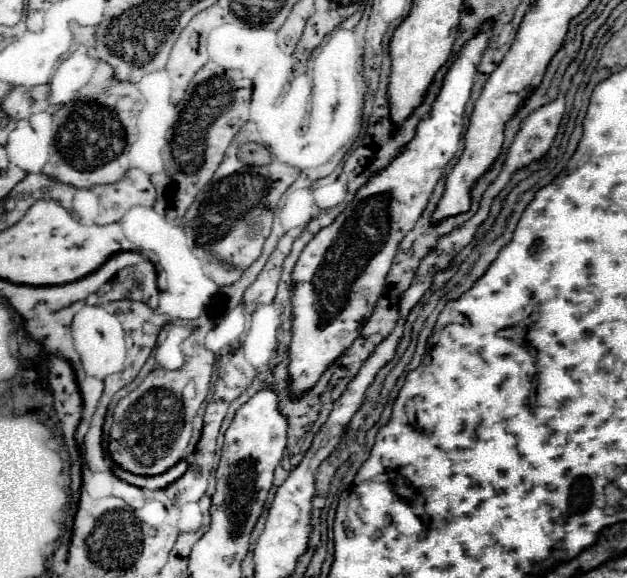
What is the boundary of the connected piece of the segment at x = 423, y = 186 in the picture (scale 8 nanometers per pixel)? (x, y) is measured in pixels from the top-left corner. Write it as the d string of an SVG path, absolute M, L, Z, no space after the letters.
M484 24L482 30L478 32L478 36L472 38L460 50L456 62L450 66L450 70L444 78L444 86L442 86L436 102L432 104L430 116L418 124L416 138L406 146L406 150L386 170L372 176L372 180L356 192L350 206L340 216L336 216L336 220L330 226L322 228L302 250L302 254L294 266L294 272L292 272L292 284L294 284L294 288L292 288L292 342L290 342L288 372L290 372L290 396L294 396L294 400L298 400L298 396L302 396L302 392L308 392L310 388L314 388L314 384L320 380L322 372L326 372L326 368L330 364L334 364L334 360L338 356L342 356L342 352L346 352L346 348L350 348L350 344L358 338L362 324L370 318L370 312L374 312L374 304L376 304L378 296L382 294L384 280L386 280L386 274L390 270L390 264L392 264L392 258L396 254L400 240L406 236L408 230L414 228L414 224L422 216L436 182L440 180L446 164L454 158L454 154L458 150L458 144L462 138L462 128L464 128L464 108L466 108L466 102L470 98L470 90L474 84L476 64L480 62L480 56L488 46L488 32L490 32L490 24Z

